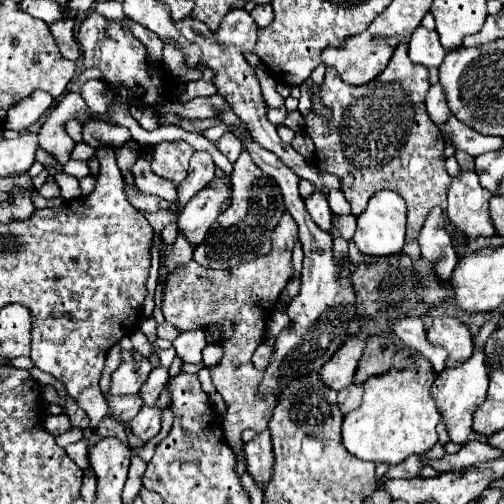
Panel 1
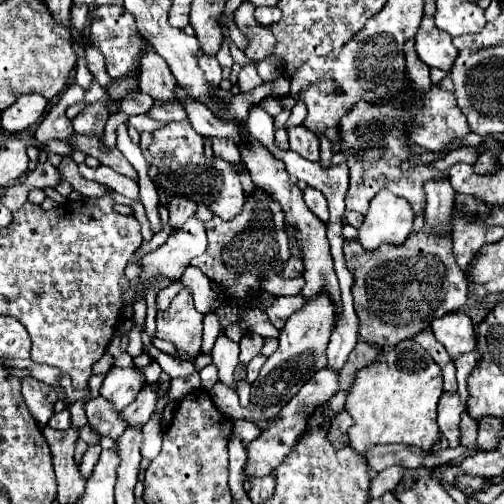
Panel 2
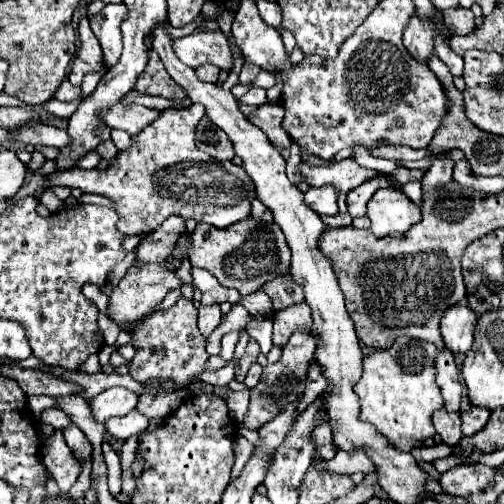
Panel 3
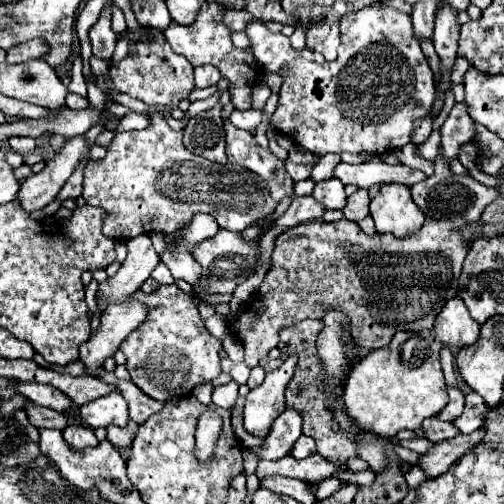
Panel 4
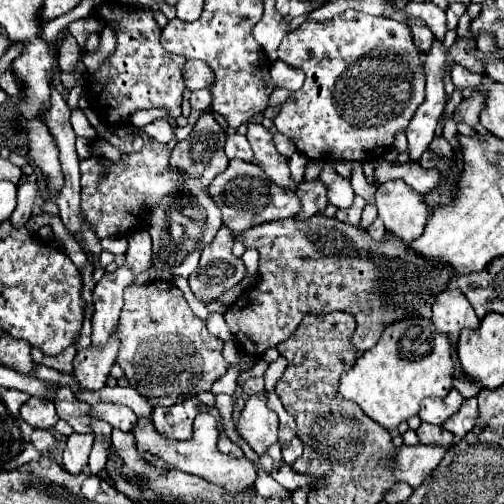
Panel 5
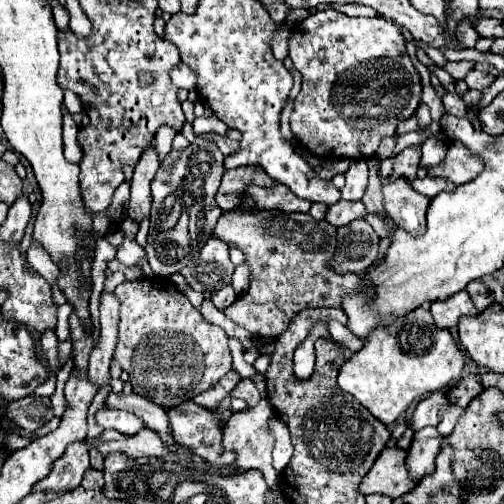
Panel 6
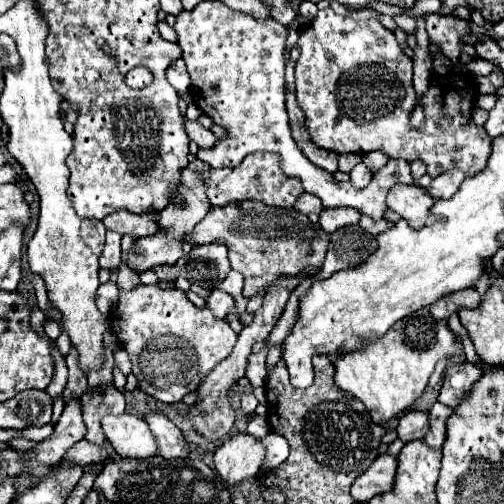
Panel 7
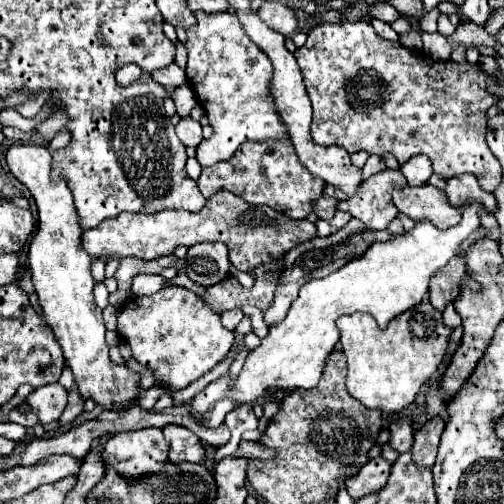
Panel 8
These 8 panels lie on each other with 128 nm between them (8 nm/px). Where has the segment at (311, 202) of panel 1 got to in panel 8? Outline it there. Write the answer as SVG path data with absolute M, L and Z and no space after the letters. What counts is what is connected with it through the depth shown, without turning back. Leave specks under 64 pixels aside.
M370 156L368 162L362 168L364 170L364 180L368 180L370 176L374 176L376 172L384 172L384 168L386 168L386 164L384 164L384 160L380 156Z

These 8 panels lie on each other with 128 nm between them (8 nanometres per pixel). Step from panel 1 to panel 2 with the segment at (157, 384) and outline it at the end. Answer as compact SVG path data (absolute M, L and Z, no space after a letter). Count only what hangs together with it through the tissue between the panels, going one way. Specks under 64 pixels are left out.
M144 386L138 392L138 398L128 408L124 408L120 416L128 428L142 428L150 420L154 408L156 408L156 394L152 392L150 386Z

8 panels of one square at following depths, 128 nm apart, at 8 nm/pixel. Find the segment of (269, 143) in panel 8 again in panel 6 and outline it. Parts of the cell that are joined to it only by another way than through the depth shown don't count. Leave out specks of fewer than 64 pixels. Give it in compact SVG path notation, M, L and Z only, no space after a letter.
M244 166L238 170L224 170L222 184L216 192L216 204L228 212L236 208L246 192L248 184L258 184L258 186L276 186L278 182L272 182L272 178L262 170L254 166Z

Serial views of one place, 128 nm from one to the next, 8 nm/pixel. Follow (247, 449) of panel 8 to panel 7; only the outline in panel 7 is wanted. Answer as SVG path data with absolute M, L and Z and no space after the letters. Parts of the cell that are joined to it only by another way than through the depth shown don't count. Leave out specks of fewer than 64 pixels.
M280 434L264 436L262 444L266 446L266 458L264 458L264 464L262 464L264 472L280 466L288 458L288 442Z

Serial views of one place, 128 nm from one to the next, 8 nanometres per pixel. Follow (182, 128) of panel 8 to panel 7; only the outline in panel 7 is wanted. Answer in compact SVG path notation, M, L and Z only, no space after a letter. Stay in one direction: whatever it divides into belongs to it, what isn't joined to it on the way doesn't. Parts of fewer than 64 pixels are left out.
M186 118L184 130L186 130L188 138L198 144L198 148L212 148L214 142L216 142L216 136L208 128L204 128L198 120L188 120Z

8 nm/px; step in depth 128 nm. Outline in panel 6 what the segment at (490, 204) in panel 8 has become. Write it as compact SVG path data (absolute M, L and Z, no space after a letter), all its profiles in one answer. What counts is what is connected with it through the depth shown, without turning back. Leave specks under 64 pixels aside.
M416 178L416 190L428 198L438 196L440 192L452 192L452 188L456 188L456 184L448 182L448 180L440 180L440 178Z

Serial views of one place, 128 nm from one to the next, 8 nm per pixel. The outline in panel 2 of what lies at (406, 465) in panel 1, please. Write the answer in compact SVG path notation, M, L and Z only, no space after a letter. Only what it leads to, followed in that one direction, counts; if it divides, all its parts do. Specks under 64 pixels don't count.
M392 466L392 468L386 468L384 472L378 472L378 476L372 478L372 488L370 488L370 498L380 498L386 490L394 490L400 482L400 476L402 476L404 468L400 466Z

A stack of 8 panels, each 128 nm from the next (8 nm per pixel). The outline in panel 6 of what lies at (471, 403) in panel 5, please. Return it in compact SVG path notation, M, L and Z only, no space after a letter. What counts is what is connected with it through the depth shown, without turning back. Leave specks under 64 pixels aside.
M448 404L448 408L440 412L440 424L436 426L436 430L438 430L442 436L448 436L448 434L454 430L454 426L456 426L456 422L458 422L458 418L460 418L462 414L464 414L464 408L454 406L454 404Z

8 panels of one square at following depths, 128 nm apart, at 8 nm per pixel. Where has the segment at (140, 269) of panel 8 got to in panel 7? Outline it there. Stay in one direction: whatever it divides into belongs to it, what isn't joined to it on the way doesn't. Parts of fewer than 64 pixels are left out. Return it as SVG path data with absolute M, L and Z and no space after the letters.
M224 244L194 246L192 252L180 258L174 266L164 264L152 270L158 274L158 280L174 280L176 276L184 276L188 282L212 290L230 272L228 248Z

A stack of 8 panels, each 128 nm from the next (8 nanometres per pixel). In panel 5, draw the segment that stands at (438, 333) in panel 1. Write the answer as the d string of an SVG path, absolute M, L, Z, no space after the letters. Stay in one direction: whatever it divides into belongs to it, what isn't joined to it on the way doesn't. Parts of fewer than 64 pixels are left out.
M448 288L448 290L440 292L440 296L436 296L436 304L432 306L432 322L434 322L436 330L444 332L444 334L460 334L460 330L464 330L464 328L480 326L480 318L476 316L474 308L470 306L466 296L458 288Z

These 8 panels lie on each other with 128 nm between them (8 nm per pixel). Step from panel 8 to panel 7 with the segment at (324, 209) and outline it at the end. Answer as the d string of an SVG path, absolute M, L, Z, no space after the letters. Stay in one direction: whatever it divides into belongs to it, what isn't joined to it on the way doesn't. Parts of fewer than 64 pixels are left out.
M302 194L302 196L296 200L294 208L296 208L298 212L302 212L302 214L312 214L312 212L320 214L320 212L324 210L324 206L320 204L320 198L318 198L318 196L312 196L312 194Z

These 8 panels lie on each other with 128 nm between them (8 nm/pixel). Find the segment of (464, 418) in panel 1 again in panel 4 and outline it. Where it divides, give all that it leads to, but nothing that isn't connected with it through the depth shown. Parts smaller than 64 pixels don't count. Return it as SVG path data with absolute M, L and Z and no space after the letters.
M428 418L424 420L422 424L422 430L424 430L424 438L428 438L430 442L442 442L446 438L452 438L458 434L456 426L452 422L442 422L438 418Z

